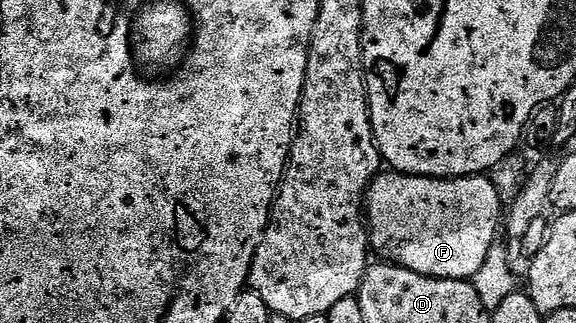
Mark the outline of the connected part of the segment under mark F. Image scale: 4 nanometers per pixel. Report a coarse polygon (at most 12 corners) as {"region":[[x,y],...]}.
{"region":[[381,172],[370,246],[475,279],[502,226],[491,177]]}

